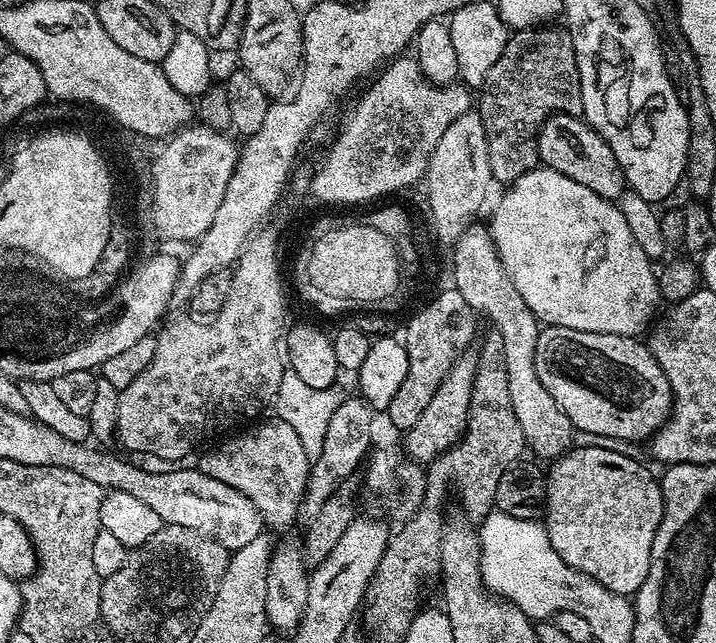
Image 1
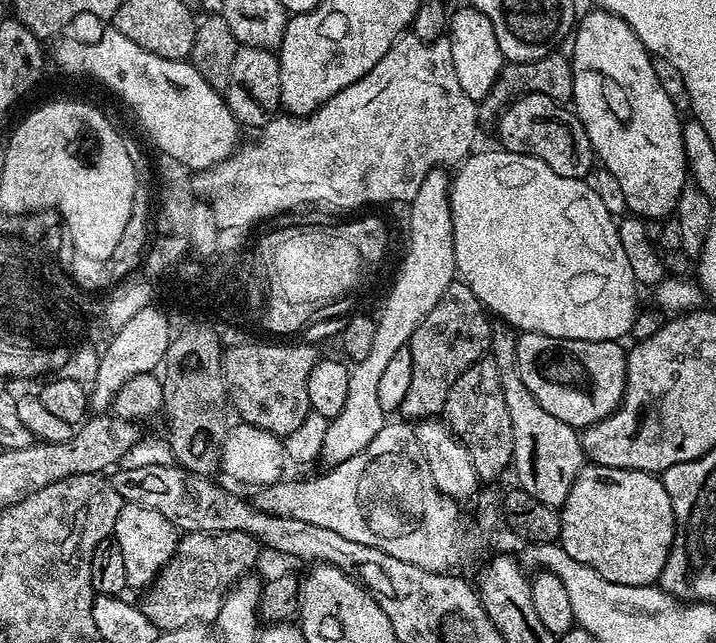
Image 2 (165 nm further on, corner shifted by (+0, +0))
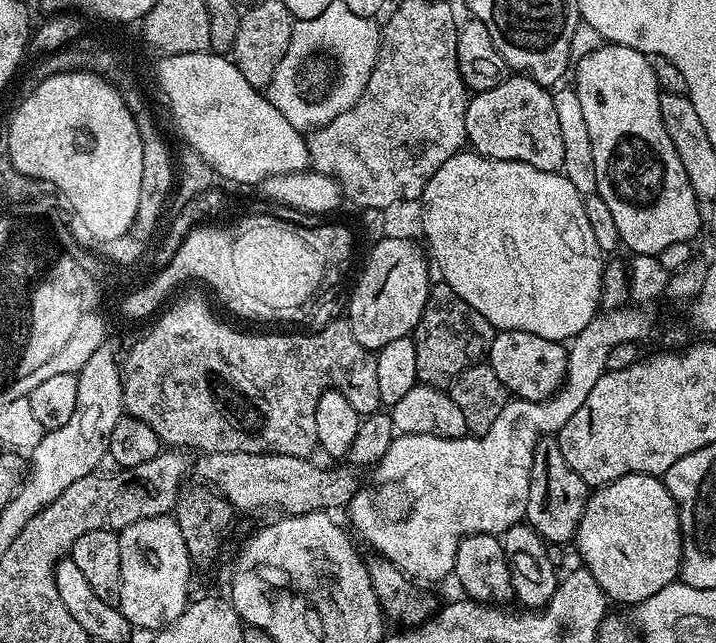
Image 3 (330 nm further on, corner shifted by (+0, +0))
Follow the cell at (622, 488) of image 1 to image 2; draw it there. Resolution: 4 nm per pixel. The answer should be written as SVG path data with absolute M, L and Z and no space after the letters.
M585 463L574 486L570 486L570 494L559 513L561 534L558 543L566 550L566 554L570 554L570 558L582 562L582 566L590 566L590 570L598 570L602 578L622 586L655 585L659 581L676 533L670 494L666 494L666 486L659 475L633 468Z

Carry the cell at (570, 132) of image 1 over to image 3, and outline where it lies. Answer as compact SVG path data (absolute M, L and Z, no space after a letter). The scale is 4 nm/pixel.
M509 75L498 86L475 93L468 100L466 134L471 151L479 156L526 162L547 172L560 172L564 167L566 149L562 146L558 114L554 114L552 92L526 75Z

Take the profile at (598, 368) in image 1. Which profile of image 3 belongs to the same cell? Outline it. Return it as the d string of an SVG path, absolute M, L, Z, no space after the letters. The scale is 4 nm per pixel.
M500 330L492 337L486 362L513 397L521 400L546 400L564 383L568 369L568 349L561 341L538 338L538 334Z

